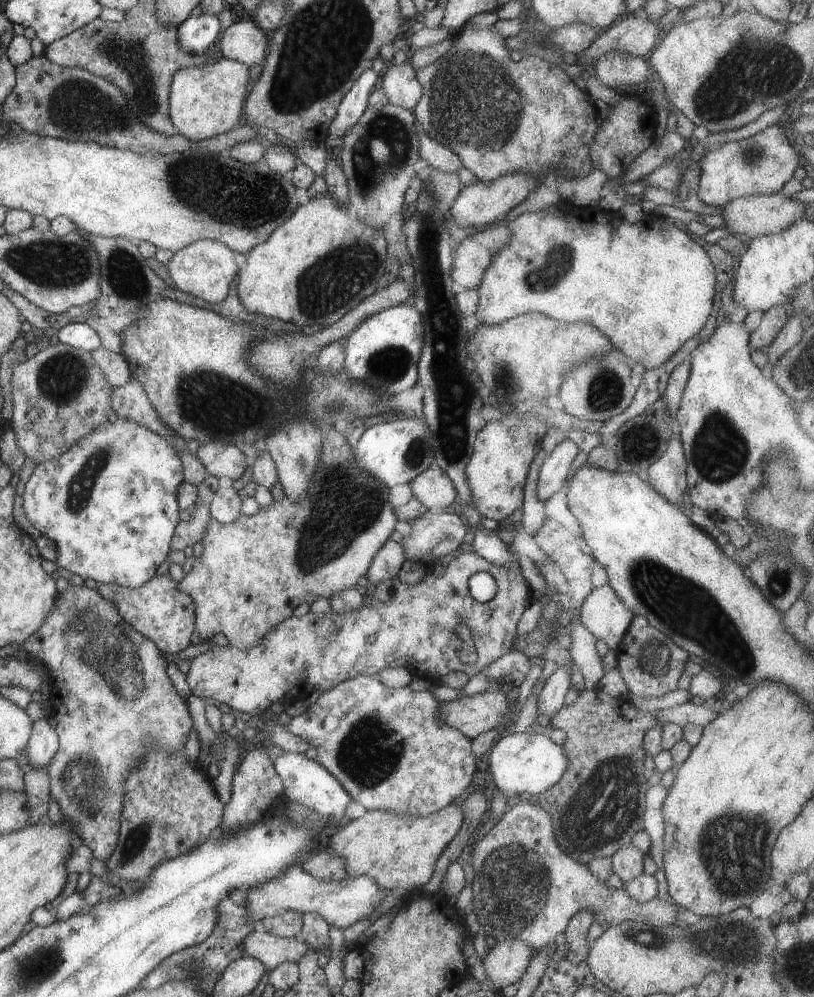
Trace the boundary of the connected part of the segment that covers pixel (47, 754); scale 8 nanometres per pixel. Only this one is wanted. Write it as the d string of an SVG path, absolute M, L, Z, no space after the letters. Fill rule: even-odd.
M47 720L32 721L32 729L27 743L26 758L33 770L49 766L58 747L58 736L55 729L49 728Z

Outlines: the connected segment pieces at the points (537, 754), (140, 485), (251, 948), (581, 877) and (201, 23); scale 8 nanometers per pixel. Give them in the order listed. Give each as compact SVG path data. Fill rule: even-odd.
M504 733L491 748L487 756L489 776L495 789L504 797L527 793L537 796L561 776L566 767L563 749L550 741L546 735L525 733Z
M112 415L103 424L100 424L95 430L92 430L87 436L81 437L79 442L69 447L63 454L56 459L45 461L35 465L31 476L24 483L22 494L22 507L27 520L35 530L40 534L50 538L56 546L56 557L54 562L57 566L65 568L70 574L77 574L82 579L91 578L93 582L101 585L119 585L120 587L129 587L130 589L141 586L147 582L153 575L159 564L166 560L170 551L170 540L178 522L179 508L176 501L176 488L183 481L182 464L180 458L175 454L173 448L167 444L165 438L160 438L150 430L134 424L132 421L116 418Z
M262 929L253 930L242 938L242 950L243 954L257 959L267 972L285 961L296 963L305 951L315 951L296 938L276 937Z
M522 802L513 805L485 835L476 837L479 839L471 842L474 844L471 844L470 854L473 870L472 912L478 920L479 931L489 934L496 942L505 939L525 941L535 954L555 937L561 936L569 919L587 906L593 906L593 914L602 926L616 925L621 921L637 921L655 924L657 927L671 927L678 916L680 908L673 903L669 905L658 898L640 903L630 899L621 887L612 889L596 879L586 864L573 860L561 850L553 834L550 814L538 804Z
M201 13L197 18L189 15L176 28L180 47L188 53L202 55L213 44L219 31L223 29L225 19L215 15Z

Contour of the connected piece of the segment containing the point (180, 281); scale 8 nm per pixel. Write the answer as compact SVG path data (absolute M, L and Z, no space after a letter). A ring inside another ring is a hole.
M211 239L195 241L174 252L165 266L177 289L208 303L221 302L227 296L231 281L237 272L237 266L233 261L233 251Z

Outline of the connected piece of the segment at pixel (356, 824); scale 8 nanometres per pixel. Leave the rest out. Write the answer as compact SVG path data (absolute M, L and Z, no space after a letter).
M453 804L419 818L388 811L365 811L360 818L341 824L329 837L328 846L331 854L342 858L347 876L368 876L387 891L401 888L413 893L430 879L436 858L455 836L461 821L460 807Z

